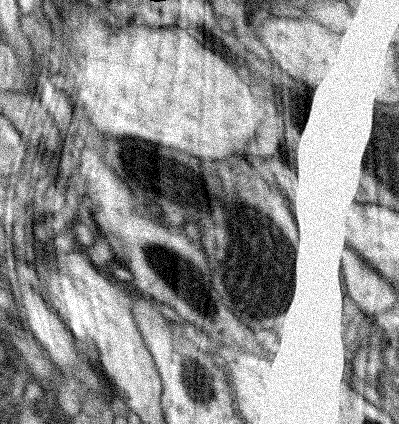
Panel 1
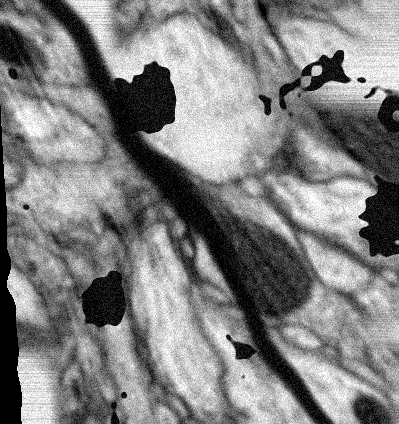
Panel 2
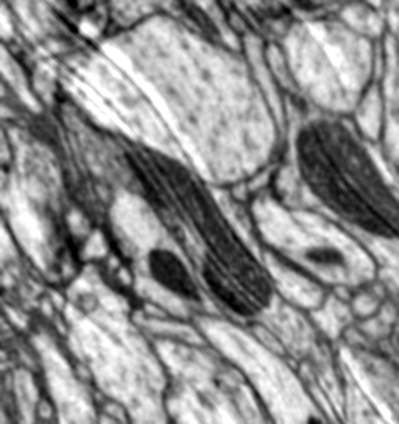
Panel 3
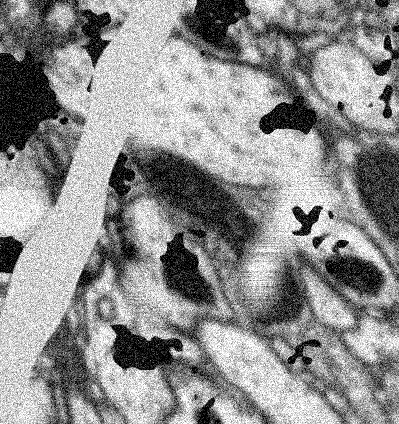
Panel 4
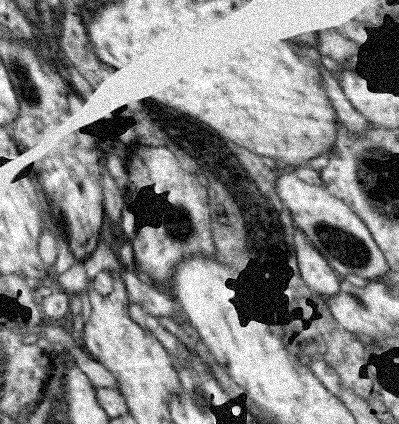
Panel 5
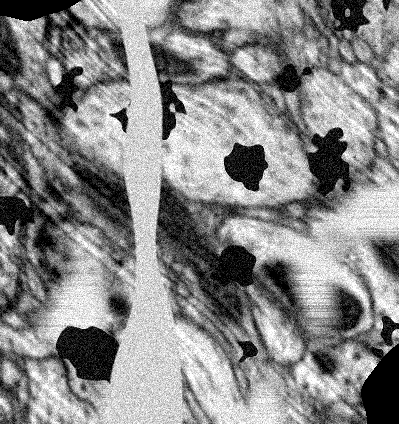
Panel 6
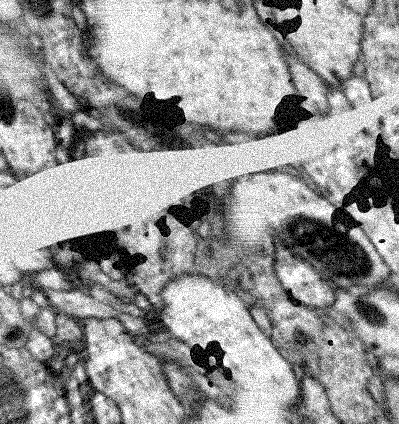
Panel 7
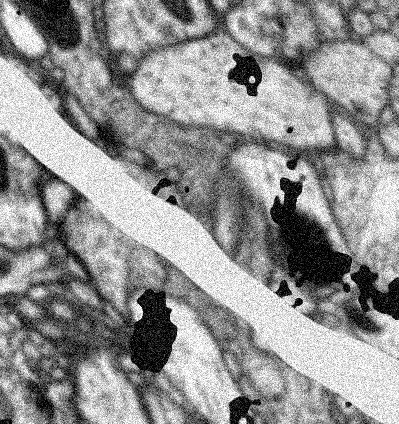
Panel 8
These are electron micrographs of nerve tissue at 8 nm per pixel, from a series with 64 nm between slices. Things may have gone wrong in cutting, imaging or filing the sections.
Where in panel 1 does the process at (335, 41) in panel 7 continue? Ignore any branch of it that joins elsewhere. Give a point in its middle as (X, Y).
(314, 56)

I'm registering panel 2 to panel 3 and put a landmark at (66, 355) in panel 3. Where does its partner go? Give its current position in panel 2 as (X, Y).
(133, 331)

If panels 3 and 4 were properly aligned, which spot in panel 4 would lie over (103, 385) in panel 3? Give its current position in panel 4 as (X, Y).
(107, 394)

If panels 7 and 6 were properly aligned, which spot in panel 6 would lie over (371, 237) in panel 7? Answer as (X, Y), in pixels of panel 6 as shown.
(375, 301)

